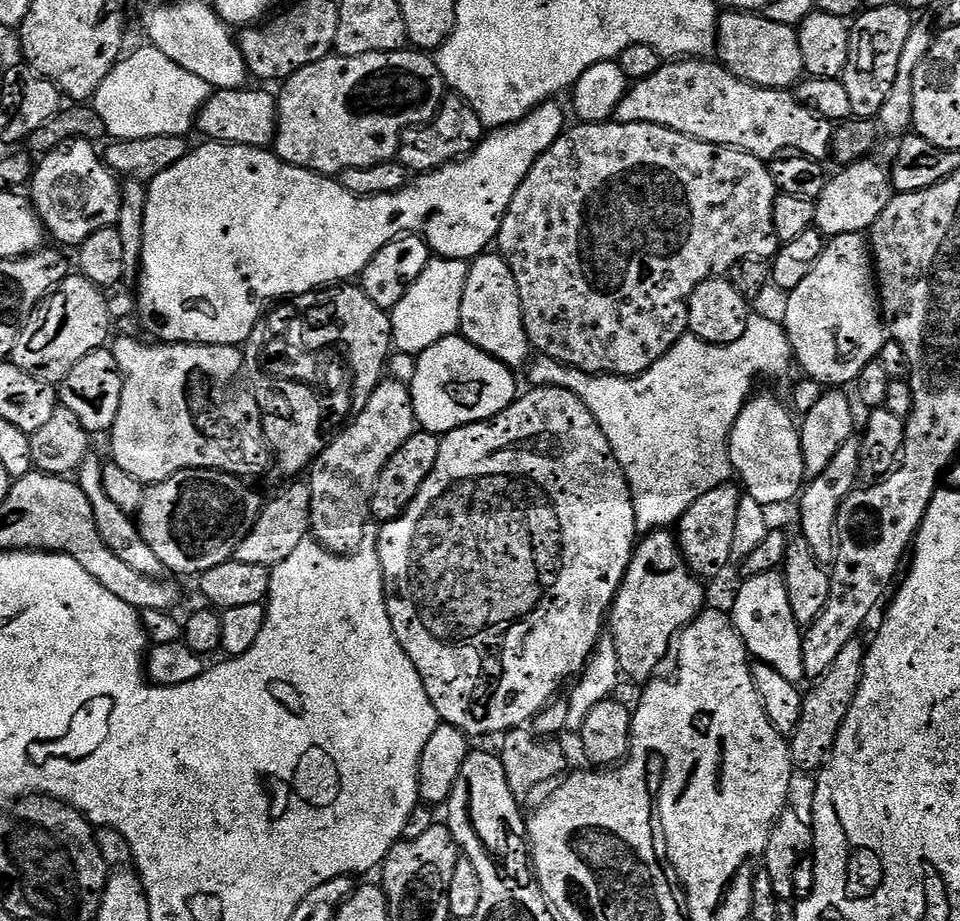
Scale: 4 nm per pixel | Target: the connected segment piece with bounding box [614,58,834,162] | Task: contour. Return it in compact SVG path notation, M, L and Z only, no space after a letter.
M676 58L671 62L661 63L660 69L654 74L650 74L650 78L645 80L637 80L628 89L628 93L622 98L622 102L618 102L614 113L614 120L617 124L653 124L654 126L662 126L674 130L680 136L690 136L694 140L701 140L707 144L721 144L727 148L740 148L744 152L749 152L751 156L756 156L762 161L768 162L773 158L779 157L781 154L799 154L808 157L809 160L823 161L825 157L832 151L832 134L834 131L833 121L823 120L817 116L815 112L809 111L808 108L797 103L795 97L787 91L777 90L774 88L759 88L753 84L747 84L745 80L739 80L734 74L730 74L725 70L723 64L719 62L711 62L704 58Z

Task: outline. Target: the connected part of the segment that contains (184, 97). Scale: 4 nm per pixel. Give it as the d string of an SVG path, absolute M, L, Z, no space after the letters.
M143 47L137 52L129 51L106 74L90 101L95 119L104 123L112 140L159 136L177 138L188 131L191 133L200 107L208 101L214 90L197 76L182 70L182 66L170 62L170 58L166 58L166 54L157 48Z

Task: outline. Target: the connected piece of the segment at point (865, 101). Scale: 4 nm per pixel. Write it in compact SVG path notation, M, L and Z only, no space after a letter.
M893 2L890 6L861 11L851 21L850 50L842 79L855 119L879 117L886 98L890 98L894 78L898 78L898 62L902 62L902 46L906 46L906 38L910 38L914 27L911 15L903 3Z

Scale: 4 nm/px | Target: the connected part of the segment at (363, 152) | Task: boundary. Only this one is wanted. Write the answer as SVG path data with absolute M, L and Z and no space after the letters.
M397 50L395 52L371 52L370 54L358 54L357 56L337 56L335 54L322 58L318 62L314 62L310 66L302 66L302 70L298 70L293 76L289 76L283 81L284 88L275 97L276 101L276 138L274 141L274 154L283 164L289 164L295 168L305 168L307 172L315 172L321 176L329 178L339 177L341 172L348 168L366 168L375 164L386 164L396 160L396 151L400 148L400 137L403 136L407 128L414 128L423 125L425 122L431 121L434 116L434 107L432 108L432 100L428 97L428 92L434 99L443 101L445 99L446 85L435 71L429 70L423 76L420 71L424 67L429 67L430 60L427 55L421 54L416 50Z

